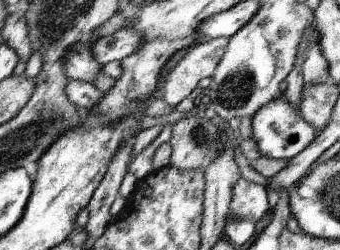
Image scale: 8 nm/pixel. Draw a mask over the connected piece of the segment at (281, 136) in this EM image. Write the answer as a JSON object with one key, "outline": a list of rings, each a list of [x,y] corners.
{"outline":[[[285,97],[274,99],[262,105],[262,108],[251,118],[253,135],[261,156],[274,160],[290,160],[301,153],[321,133],[300,114],[300,109],[291,105]]]}

